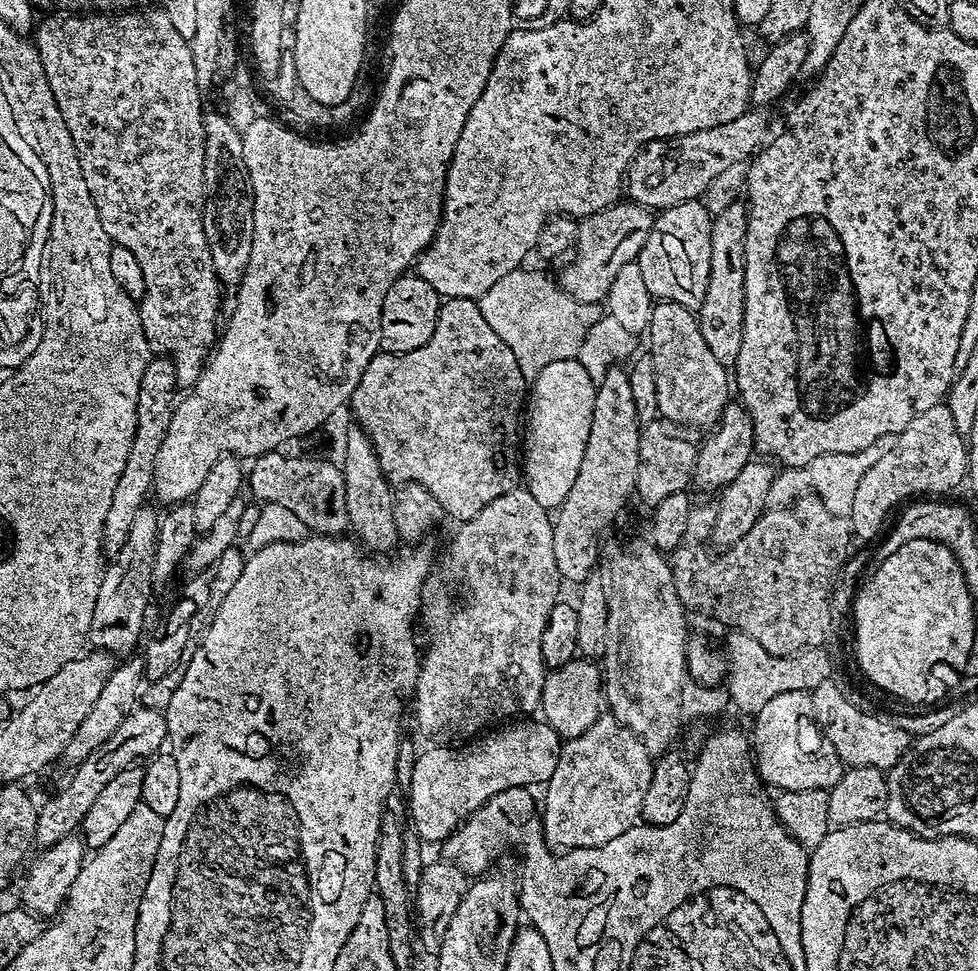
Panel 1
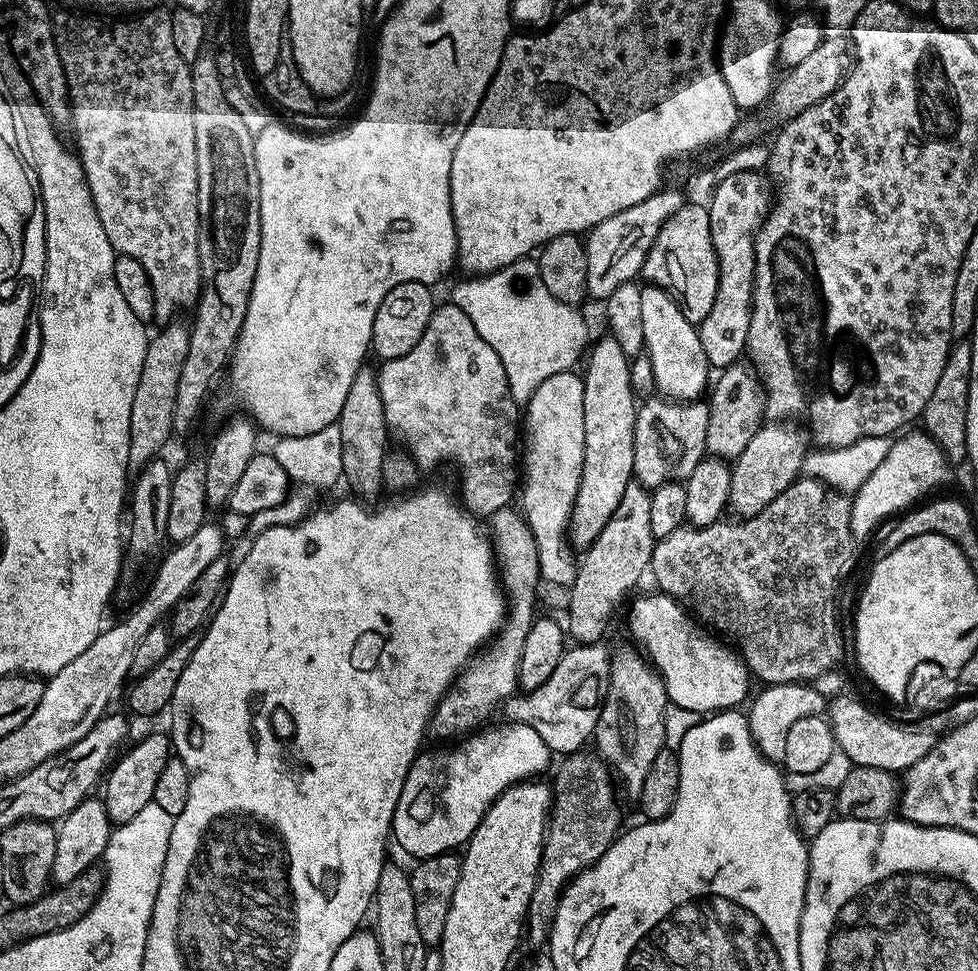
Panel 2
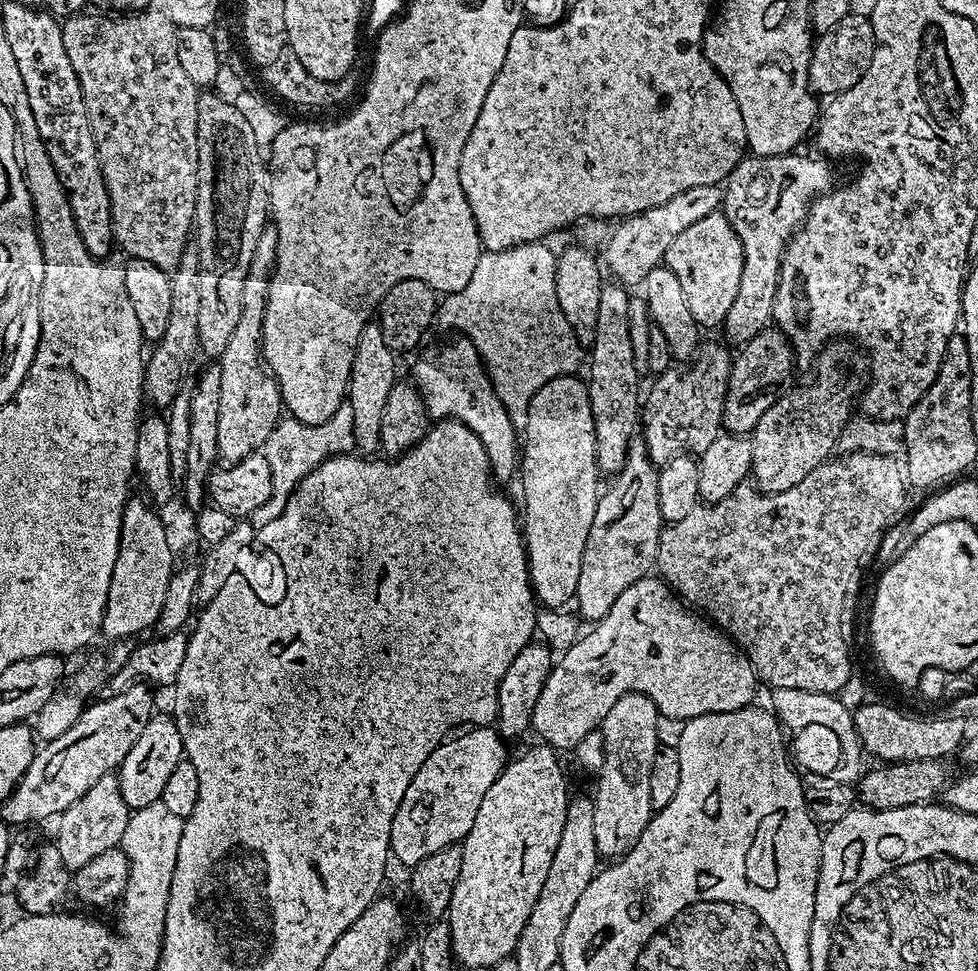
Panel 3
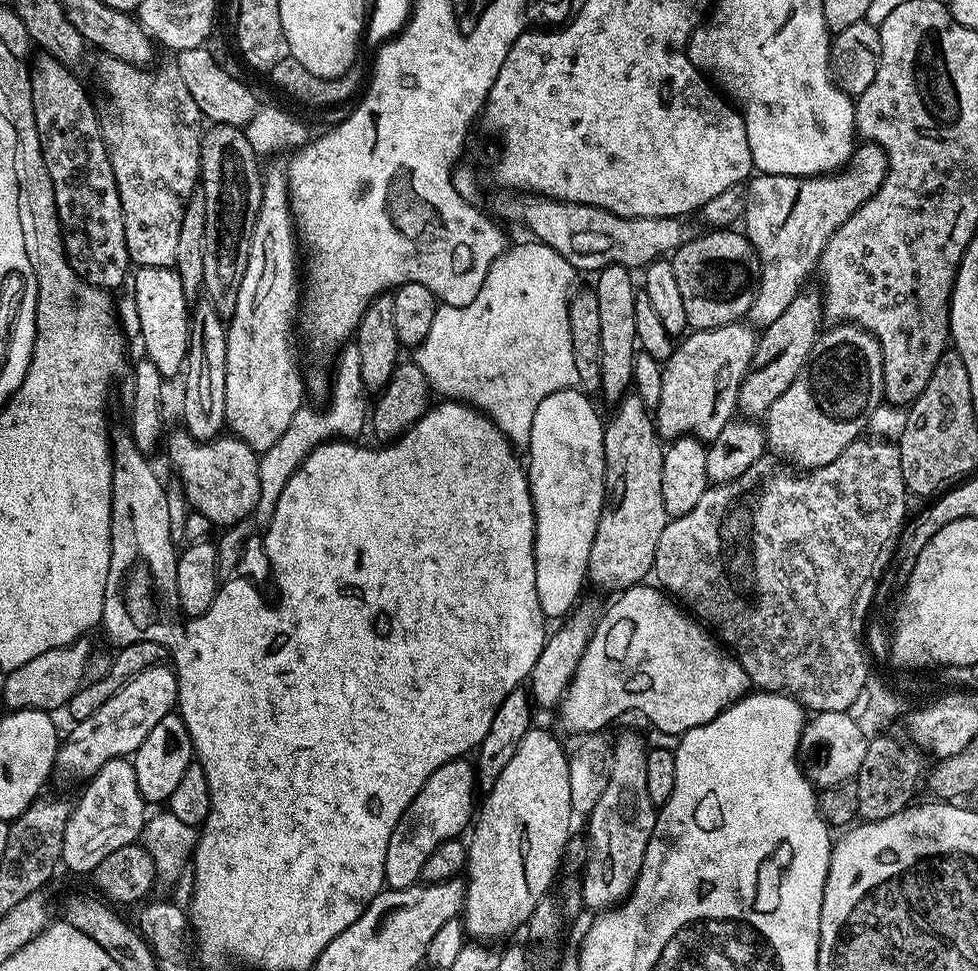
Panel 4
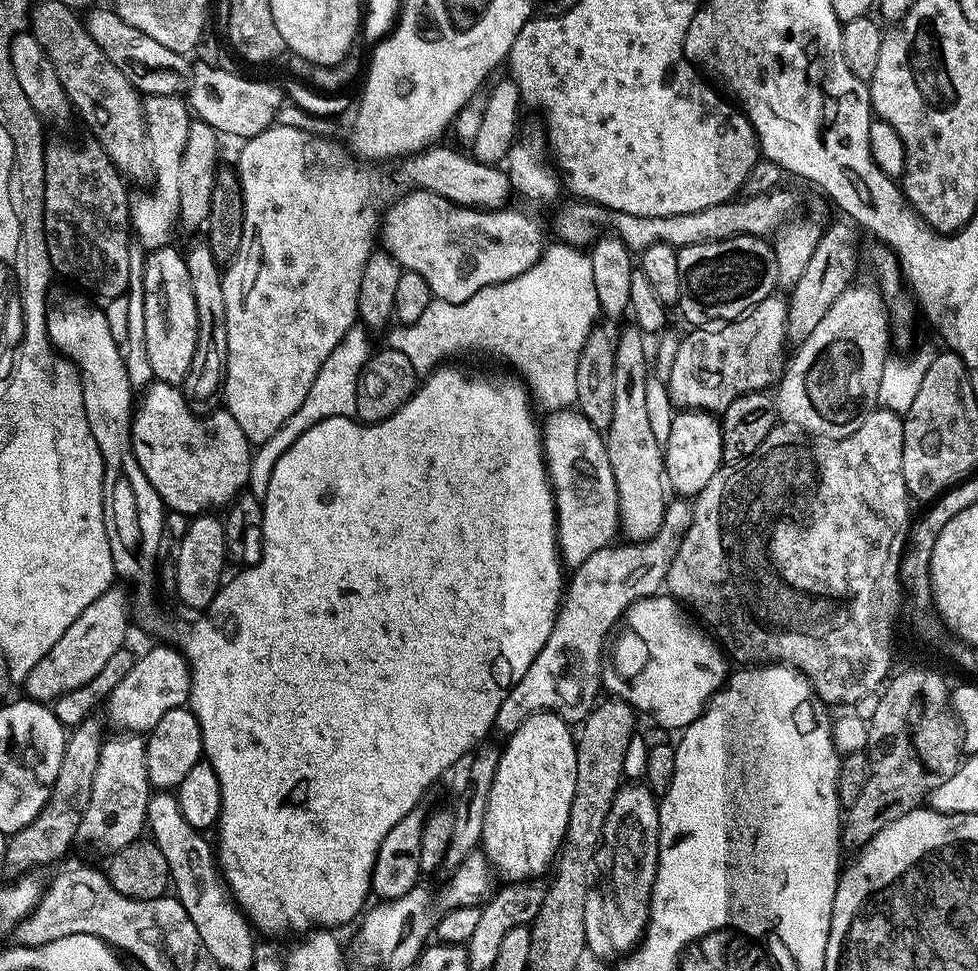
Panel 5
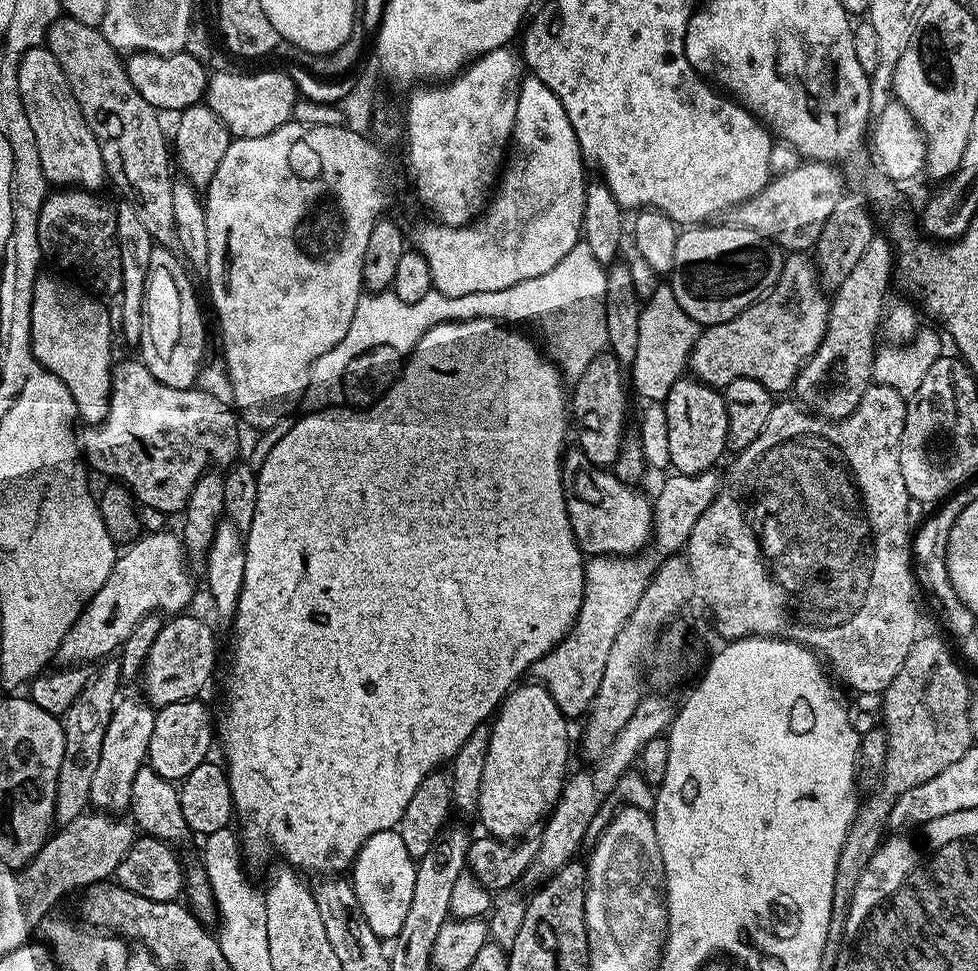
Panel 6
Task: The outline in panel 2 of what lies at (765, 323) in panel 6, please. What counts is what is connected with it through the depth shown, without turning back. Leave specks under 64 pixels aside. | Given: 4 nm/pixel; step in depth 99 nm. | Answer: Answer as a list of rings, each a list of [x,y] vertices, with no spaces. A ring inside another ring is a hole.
[[[648,398],[637,407],[636,410],[636,425],[634,426],[634,476],[639,483],[643,484],[645,488],[651,490],[653,488],[660,488],[663,484],[675,484],[677,482],[684,482],[688,479],[690,474],[694,474],[694,466],[698,466],[700,460],[705,459],[708,447],[706,446],[707,426],[708,426],[708,405],[704,402],[669,402],[664,398]]]

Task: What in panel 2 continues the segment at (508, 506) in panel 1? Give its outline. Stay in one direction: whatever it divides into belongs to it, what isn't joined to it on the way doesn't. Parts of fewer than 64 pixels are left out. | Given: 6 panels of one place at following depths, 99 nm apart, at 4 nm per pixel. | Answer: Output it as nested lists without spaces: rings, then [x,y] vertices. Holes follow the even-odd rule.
[[[512,506],[503,508],[490,518],[492,524],[490,543],[494,553],[494,564],[498,569],[498,583],[506,597],[506,619],[498,635],[487,645],[488,652],[481,651],[472,657],[467,667],[452,681],[451,688],[445,692],[436,709],[432,711],[431,735],[441,736],[444,739],[441,741],[444,742],[479,729],[485,723],[483,720],[491,714],[495,704],[496,707],[503,705],[504,701],[517,695],[518,692],[522,644],[526,642],[526,634],[530,634],[532,621],[538,616],[536,590],[542,581],[534,534],[527,520],[514,509]]]

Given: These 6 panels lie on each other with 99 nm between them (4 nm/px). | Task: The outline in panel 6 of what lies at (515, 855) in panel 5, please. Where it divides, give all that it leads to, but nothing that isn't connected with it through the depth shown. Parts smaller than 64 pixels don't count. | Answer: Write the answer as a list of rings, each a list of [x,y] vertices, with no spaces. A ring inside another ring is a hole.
[[[521,683],[513,687],[504,697],[504,703],[500,705],[490,724],[486,770],[482,770],[482,786],[478,794],[476,812],[484,823],[483,831],[497,840],[515,841],[531,833],[528,831],[536,823],[537,827],[556,807],[560,800],[560,791],[564,789],[566,779],[564,767],[568,764],[569,721],[560,713],[554,698],[550,698],[543,684],[531,683]]]

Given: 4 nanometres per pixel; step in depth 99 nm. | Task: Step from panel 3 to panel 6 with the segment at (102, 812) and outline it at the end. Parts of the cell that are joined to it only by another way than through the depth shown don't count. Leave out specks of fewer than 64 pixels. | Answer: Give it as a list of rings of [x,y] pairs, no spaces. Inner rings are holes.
[[[121,699],[110,718],[110,726],[106,726],[106,734],[102,738],[102,758],[98,758],[98,770],[94,770],[94,782],[90,786],[90,804],[93,809],[105,814],[120,814],[123,813],[120,812],[123,808],[124,811],[131,809],[134,774],[138,774],[138,770],[145,767],[148,758],[150,734],[154,734],[157,709],[143,699],[140,700]]]

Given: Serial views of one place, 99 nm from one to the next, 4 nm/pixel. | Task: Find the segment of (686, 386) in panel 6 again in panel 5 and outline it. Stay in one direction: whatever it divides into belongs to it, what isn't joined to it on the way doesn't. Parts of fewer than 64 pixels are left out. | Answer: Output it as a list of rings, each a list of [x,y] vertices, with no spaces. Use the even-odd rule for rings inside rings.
[[[698,408],[680,410],[675,413],[670,427],[670,436],[664,445],[664,475],[669,489],[677,497],[695,498],[714,478],[714,474],[725,463],[722,450],[722,424],[713,413]]]

